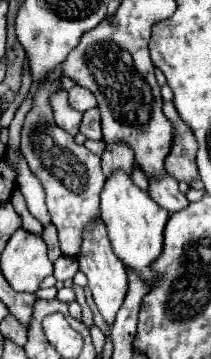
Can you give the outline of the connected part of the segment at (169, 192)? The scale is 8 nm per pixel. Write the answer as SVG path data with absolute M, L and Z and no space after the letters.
M163 174L159 178L149 178L149 188L147 194L159 204L163 206L167 212L177 212L187 208L187 198L185 194L179 192L177 188L177 180L171 174Z

